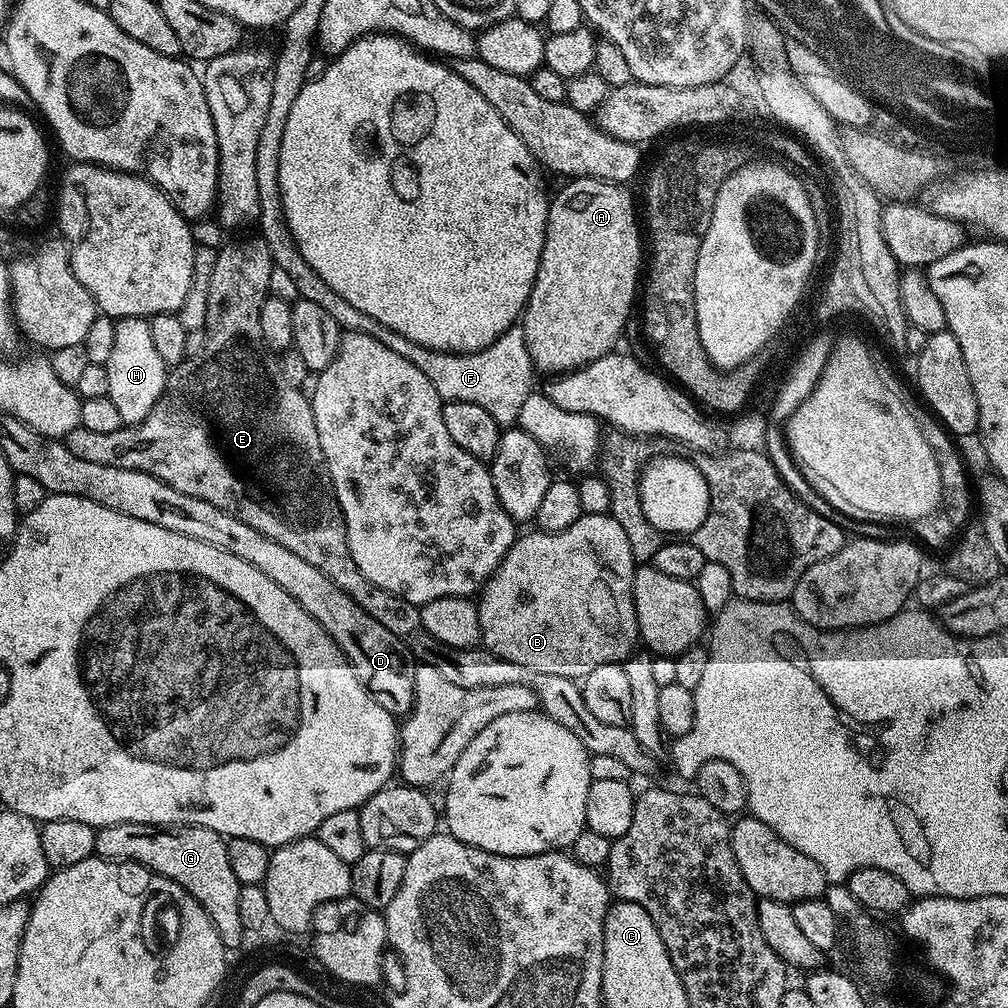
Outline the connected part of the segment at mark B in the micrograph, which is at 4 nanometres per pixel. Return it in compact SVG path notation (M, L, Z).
M607 511L592 512L580 516L574 526L566 526L566 530L557 532L542 532L531 530L525 534L517 535L516 541L510 546L510 550L502 558L502 562L494 570L494 574L484 583L483 588L478 593L478 622L480 623L480 638L483 647L492 655L505 660L511 664L516 664L523 668L525 673L531 674L558 674L562 678L570 678L579 681L590 670L597 666L606 666L607 664L623 664L629 656L633 655L635 644L640 640L640 631L638 630L638 618L636 617L636 607L632 597L632 579L638 567L636 559L632 556L632 547L630 538L626 538L626 530L618 526L618 522Z

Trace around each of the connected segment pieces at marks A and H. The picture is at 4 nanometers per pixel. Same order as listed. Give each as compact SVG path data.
M590 177L569 179L568 184L557 196L553 195L548 202L548 217L546 218L546 238L542 242L542 258L538 266L538 274L534 286L530 290L528 304L522 313L522 327L526 346L530 350L530 358L537 369L547 374L572 372L575 368L585 368L590 362L607 356L617 347L620 335L624 332L624 323L632 312L632 303L638 300L638 285L642 280L642 260L640 264L640 240L642 244L642 224L638 219L638 204L632 201L629 190L622 184L611 184L608 180L595 180Z
M147 319L116 320L114 347L110 349L110 358L104 369L110 377L108 397L114 402L124 425L141 424L164 397L164 388L170 375L168 365L162 362L162 357L154 347Z

